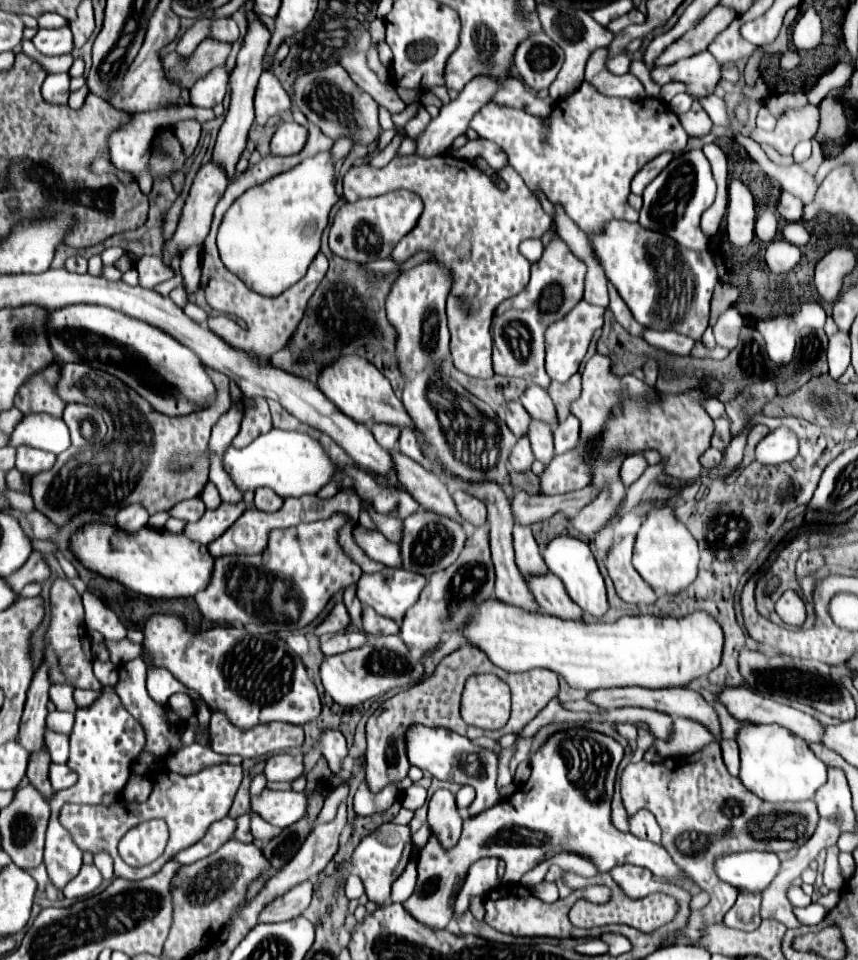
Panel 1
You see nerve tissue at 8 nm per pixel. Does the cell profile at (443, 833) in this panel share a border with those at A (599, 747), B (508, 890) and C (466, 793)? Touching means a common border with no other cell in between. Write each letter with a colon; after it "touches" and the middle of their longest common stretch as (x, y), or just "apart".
A: touches (456, 840)
B: apart
C: touches (456, 804)

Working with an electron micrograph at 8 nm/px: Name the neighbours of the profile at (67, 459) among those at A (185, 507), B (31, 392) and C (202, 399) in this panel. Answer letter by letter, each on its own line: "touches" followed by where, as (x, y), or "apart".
A: touches (182, 500)
B: touches (55, 383)
C: touches (143, 397)

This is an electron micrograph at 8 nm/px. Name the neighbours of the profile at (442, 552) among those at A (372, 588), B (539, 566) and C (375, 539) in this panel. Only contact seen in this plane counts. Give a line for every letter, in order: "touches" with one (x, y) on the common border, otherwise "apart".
A: touches (413, 572)
B: apart
C: touches (399, 553)

